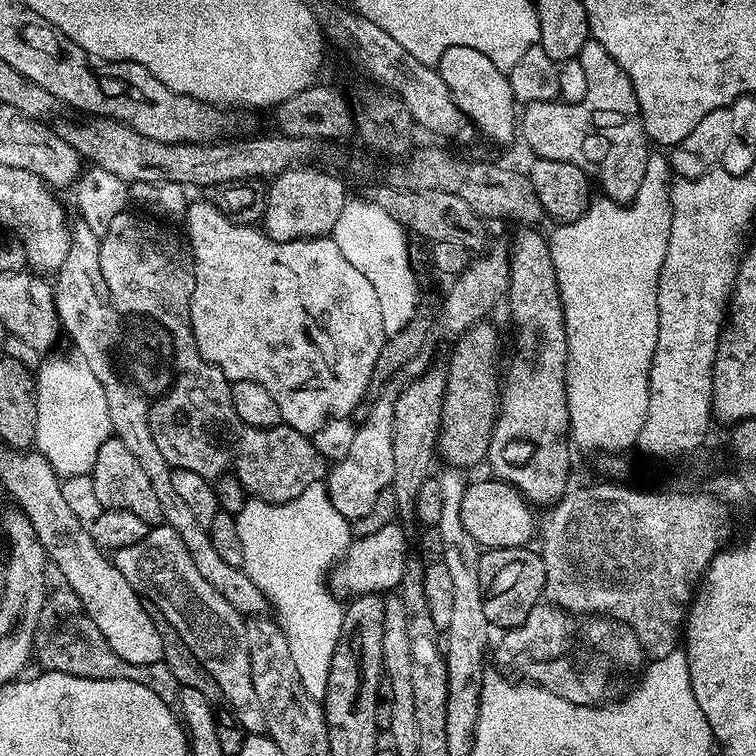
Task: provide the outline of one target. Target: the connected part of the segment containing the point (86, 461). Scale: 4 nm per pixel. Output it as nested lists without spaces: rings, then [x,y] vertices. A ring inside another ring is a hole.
[[[56,356],[53,360],[46,361],[40,369],[35,369],[38,418],[34,426],[34,448],[46,458],[46,462],[53,467],[59,477],[84,478],[91,473],[102,442],[106,442],[108,437],[113,435],[113,430],[110,410],[106,407],[106,390],[102,390],[102,382],[94,378],[87,364],[77,362],[69,356]]]

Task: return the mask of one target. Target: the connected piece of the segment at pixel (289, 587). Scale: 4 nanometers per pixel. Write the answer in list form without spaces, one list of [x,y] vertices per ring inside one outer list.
[[[323,483],[306,486],[306,490],[302,490],[302,494],[298,494],[298,498],[288,500],[284,504],[269,504],[268,501],[259,498],[249,499],[247,503],[245,503],[244,508],[235,515],[235,518],[236,525],[238,526],[238,538],[242,538],[244,572],[252,579],[256,586],[263,590],[264,595],[268,597],[269,605],[274,609],[275,619],[278,621],[280,629],[282,629],[288,639],[290,654],[294,654],[294,666],[298,666],[298,674],[300,675],[302,686],[315,700],[323,701],[324,695],[328,690],[328,679],[330,678],[330,658],[334,658],[334,646],[338,646],[338,638],[342,634],[342,618],[344,617],[345,610],[345,605],[343,603],[339,604],[339,602],[336,601],[337,593],[335,591],[332,591],[333,593],[328,592],[328,584],[330,588],[329,572],[333,565],[347,553],[348,545],[351,544],[354,539],[352,535],[352,525],[345,516],[338,514],[338,510],[334,510],[334,502],[330,502],[328,489]]]

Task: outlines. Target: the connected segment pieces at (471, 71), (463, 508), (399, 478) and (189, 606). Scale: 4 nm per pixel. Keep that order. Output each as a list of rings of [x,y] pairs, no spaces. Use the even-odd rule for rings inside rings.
[[[452,46],[442,54],[438,71],[454,102],[464,111],[479,135],[481,132],[486,139],[496,144],[508,144],[512,139],[517,139],[518,102],[504,70],[494,66],[494,62],[478,50]]]
[[[487,478],[488,480],[476,480],[465,487],[462,494],[462,502],[460,503],[460,517],[462,518],[462,526],[466,530],[468,540],[471,543],[481,544],[481,549],[489,548],[524,548],[532,540],[532,535],[537,535],[538,520],[536,524],[536,516],[533,505],[525,502],[520,493],[502,480],[495,478]]]
[[[428,368],[417,380],[405,386],[404,392],[394,396],[392,419],[392,445],[394,446],[394,474],[391,490],[396,502],[397,515],[401,521],[415,515],[418,490],[429,479],[434,460],[434,447],[438,440],[438,413],[444,405],[446,390],[445,369]]]
[[[167,526],[153,527],[142,542],[115,549],[114,563],[137,594],[152,608],[162,610],[166,622],[178,630],[182,642],[190,646],[194,658],[214,678],[219,695],[224,695],[225,702],[232,707],[235,723],[245,733],[263,733],[266,714],[262,714],[262,702],[258,702],[254,690],[245,617],[198,574],[198,566],[194,566],[194,558],[190,558],[180,535]]]

